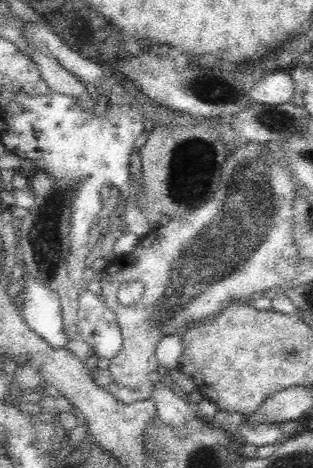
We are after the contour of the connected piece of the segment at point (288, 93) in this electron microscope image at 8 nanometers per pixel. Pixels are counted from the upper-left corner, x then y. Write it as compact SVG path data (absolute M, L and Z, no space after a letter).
M272 70L247 91L249 98L256 103L276 105L291 102L295 86L287 70Z

